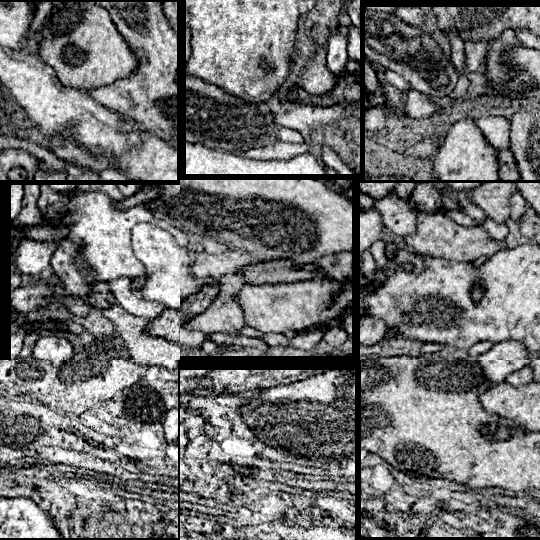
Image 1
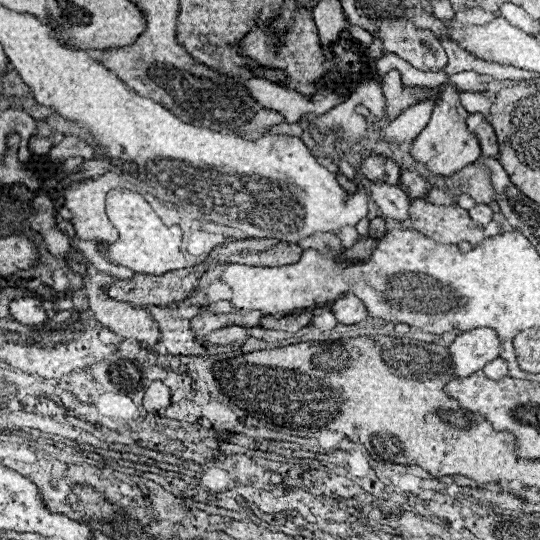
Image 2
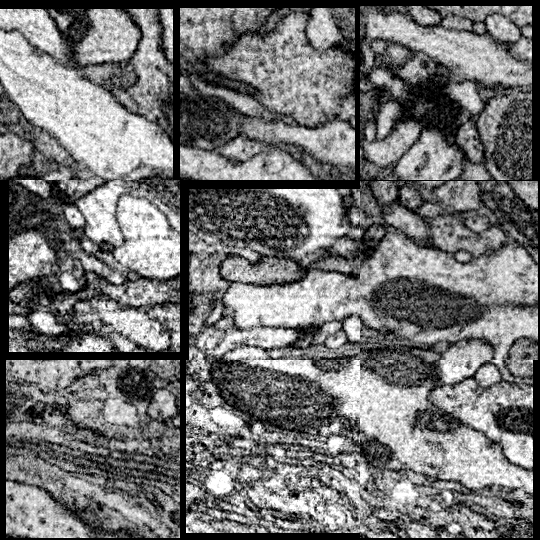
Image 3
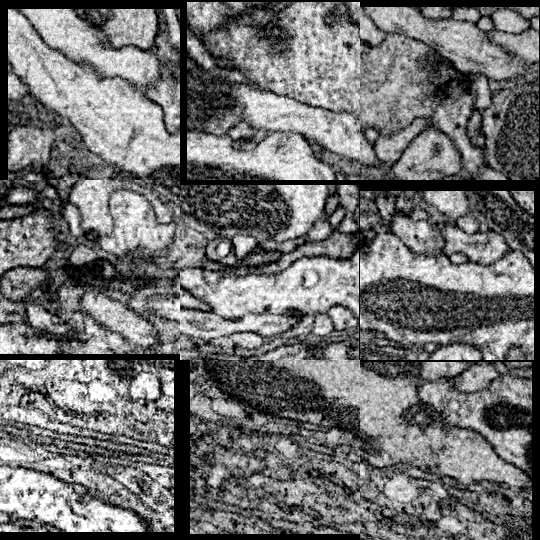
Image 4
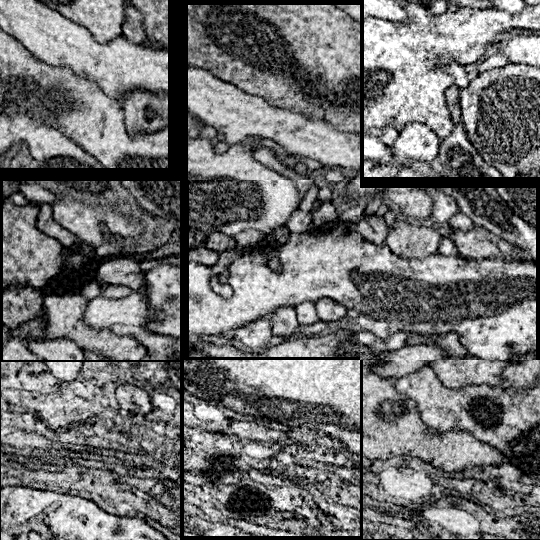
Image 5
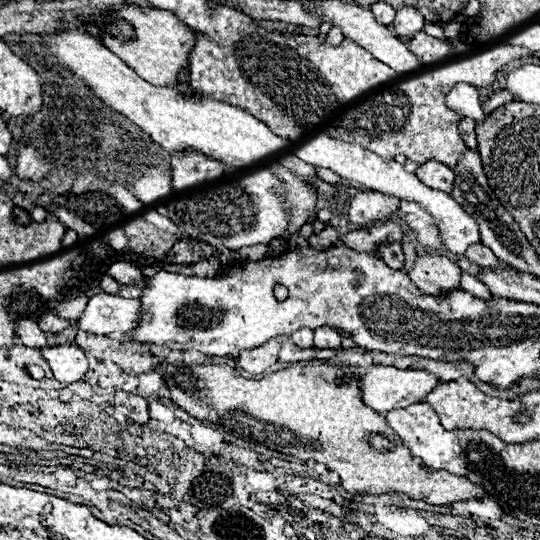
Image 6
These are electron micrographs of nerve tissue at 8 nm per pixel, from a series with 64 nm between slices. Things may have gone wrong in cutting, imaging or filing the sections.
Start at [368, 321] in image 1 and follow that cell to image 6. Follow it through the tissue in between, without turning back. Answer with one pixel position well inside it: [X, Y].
[324, 338]

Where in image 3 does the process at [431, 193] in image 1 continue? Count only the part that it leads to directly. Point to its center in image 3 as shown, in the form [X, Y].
[409, 196]

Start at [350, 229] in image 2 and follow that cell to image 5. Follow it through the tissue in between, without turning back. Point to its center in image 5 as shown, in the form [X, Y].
[301, 222]

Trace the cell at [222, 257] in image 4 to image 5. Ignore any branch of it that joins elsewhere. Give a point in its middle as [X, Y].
[218, 242]

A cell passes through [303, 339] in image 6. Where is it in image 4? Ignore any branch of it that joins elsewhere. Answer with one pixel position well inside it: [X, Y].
[323, 327]

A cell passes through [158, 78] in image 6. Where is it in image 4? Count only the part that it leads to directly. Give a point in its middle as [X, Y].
[131, 18]

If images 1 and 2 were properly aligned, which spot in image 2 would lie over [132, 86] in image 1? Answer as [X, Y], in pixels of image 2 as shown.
[130, 53]

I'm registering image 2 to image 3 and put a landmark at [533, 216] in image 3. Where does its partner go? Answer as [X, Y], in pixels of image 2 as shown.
[535, 209]

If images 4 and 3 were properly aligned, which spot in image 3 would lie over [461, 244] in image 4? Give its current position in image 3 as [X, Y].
[467, 242]

